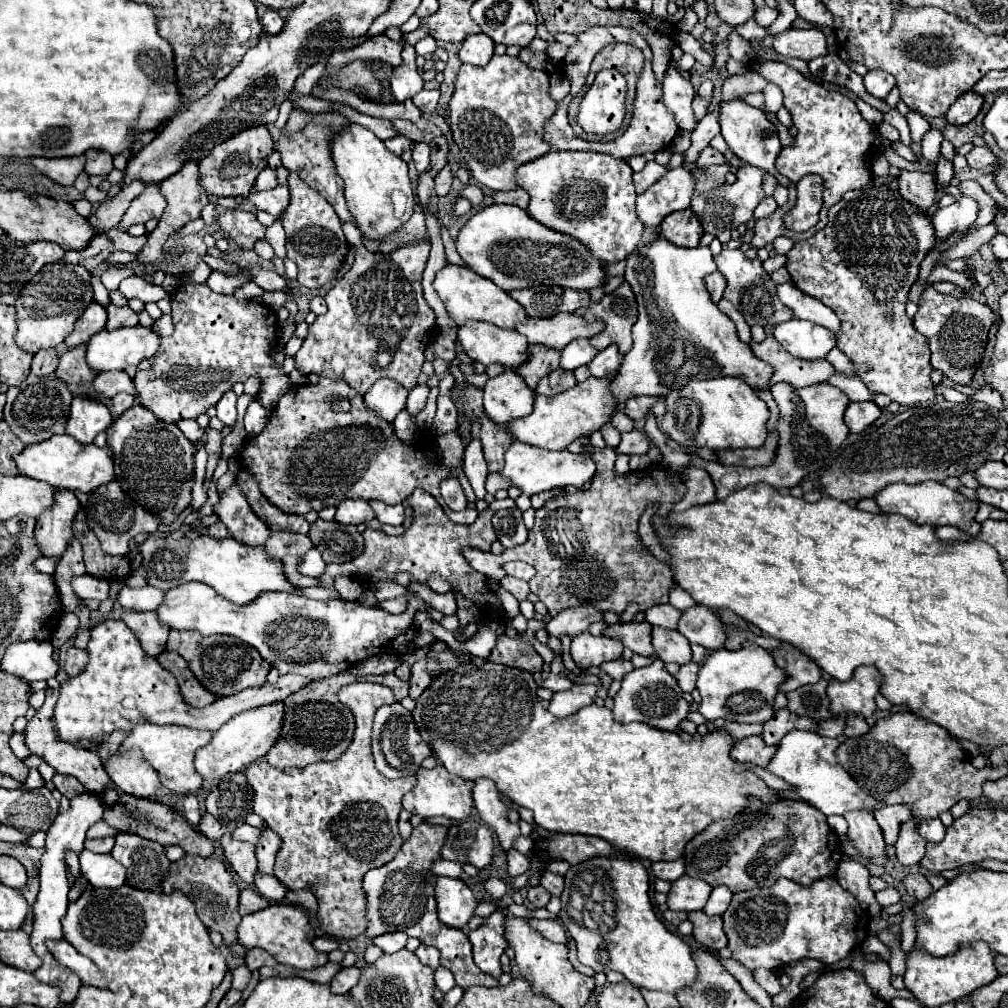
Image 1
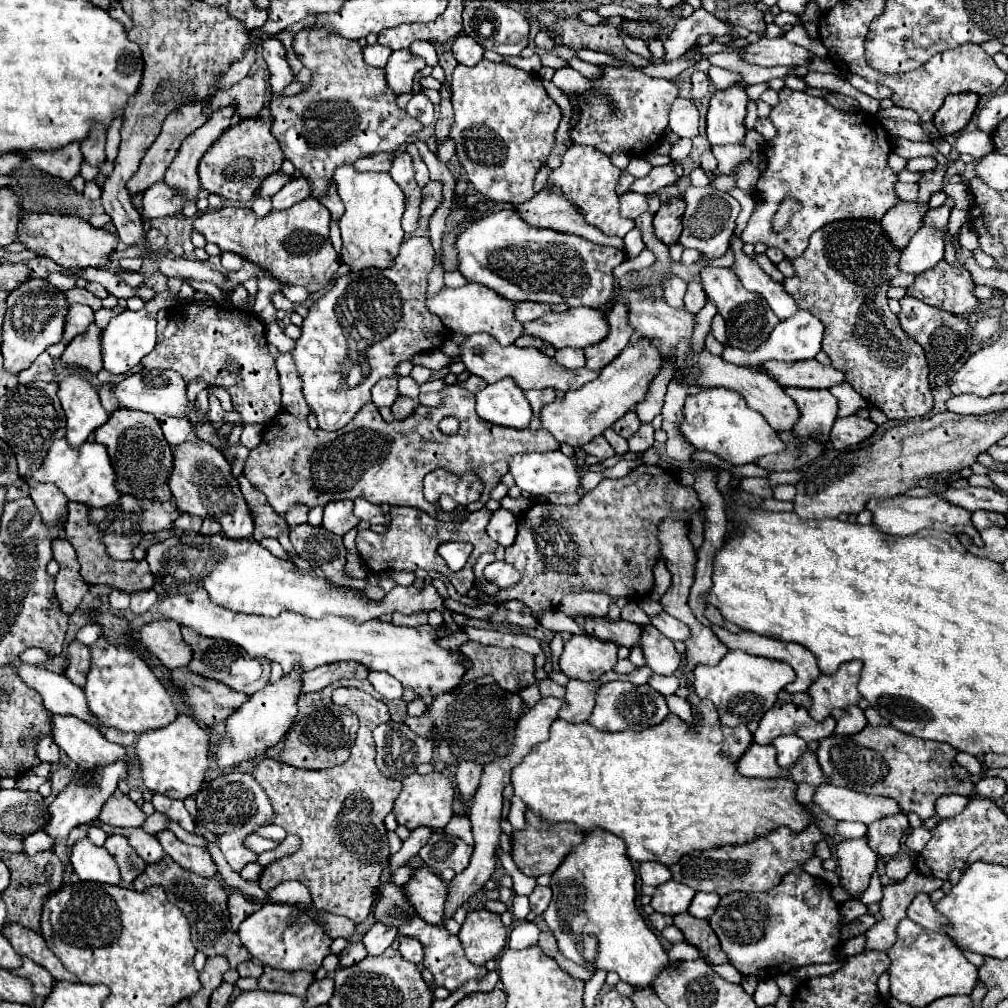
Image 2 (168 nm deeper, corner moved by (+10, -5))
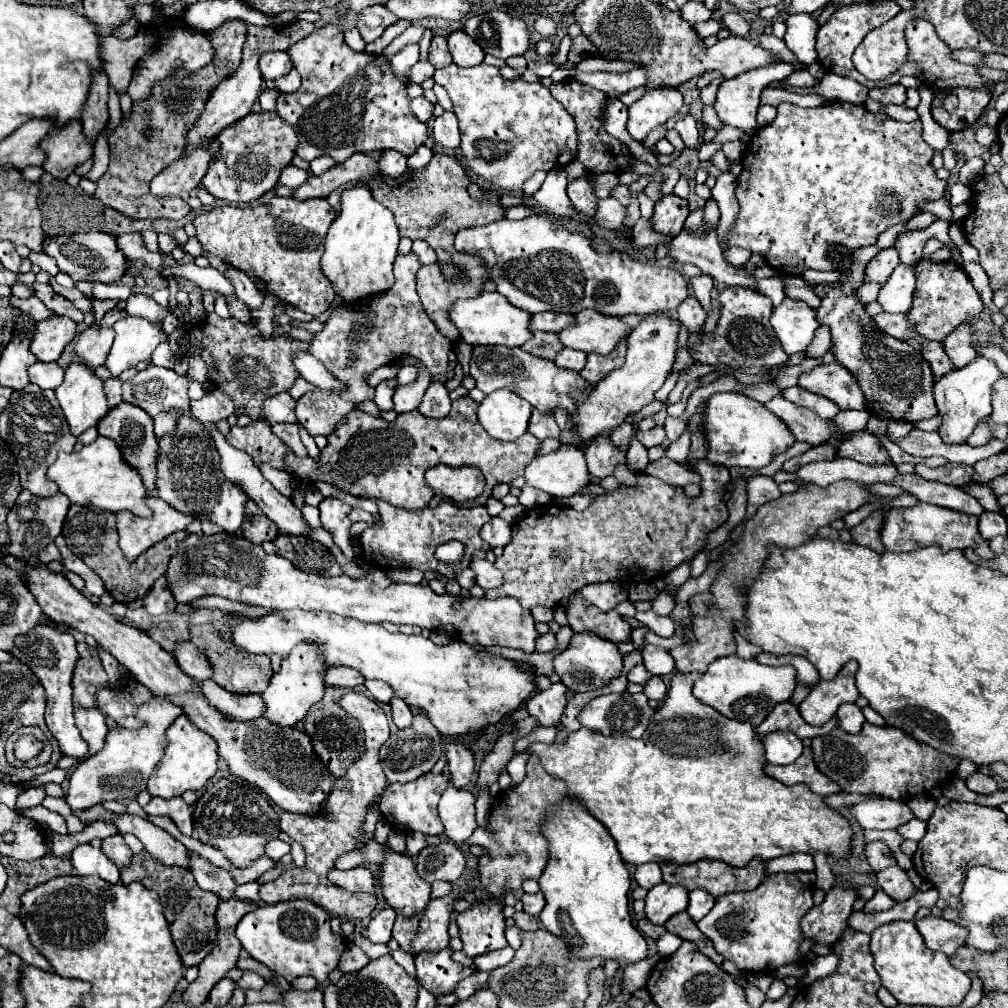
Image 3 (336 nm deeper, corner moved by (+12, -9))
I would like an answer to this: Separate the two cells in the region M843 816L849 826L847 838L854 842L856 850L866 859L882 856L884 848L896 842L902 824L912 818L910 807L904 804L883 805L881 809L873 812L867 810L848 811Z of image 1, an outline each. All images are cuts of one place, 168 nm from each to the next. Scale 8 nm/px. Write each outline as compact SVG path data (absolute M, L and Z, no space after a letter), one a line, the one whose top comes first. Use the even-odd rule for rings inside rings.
M904 804L883 805L873 812L883 831L885 842L890 846L896 842L902 824L912 818L910 807Z
M854 810L848 811L843 816L849 826L847 838L854 842L856 850L862 856L872 859L884 854L887 844L883 831L874 818L874 812Z

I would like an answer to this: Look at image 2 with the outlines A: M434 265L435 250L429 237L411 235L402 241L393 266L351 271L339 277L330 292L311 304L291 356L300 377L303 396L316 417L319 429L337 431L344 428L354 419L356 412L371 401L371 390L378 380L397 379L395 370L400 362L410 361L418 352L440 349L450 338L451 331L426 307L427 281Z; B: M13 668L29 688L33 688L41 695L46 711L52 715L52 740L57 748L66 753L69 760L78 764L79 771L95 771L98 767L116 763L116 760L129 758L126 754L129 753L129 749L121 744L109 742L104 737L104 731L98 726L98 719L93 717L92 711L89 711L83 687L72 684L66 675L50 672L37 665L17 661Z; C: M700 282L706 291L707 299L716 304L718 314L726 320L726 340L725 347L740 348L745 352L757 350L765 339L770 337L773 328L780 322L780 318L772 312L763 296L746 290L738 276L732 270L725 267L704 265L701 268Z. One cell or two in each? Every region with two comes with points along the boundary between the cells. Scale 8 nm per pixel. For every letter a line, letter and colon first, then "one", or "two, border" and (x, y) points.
A: one
B: two, border (52, 715), (71, 714), (97, 726)
C: one

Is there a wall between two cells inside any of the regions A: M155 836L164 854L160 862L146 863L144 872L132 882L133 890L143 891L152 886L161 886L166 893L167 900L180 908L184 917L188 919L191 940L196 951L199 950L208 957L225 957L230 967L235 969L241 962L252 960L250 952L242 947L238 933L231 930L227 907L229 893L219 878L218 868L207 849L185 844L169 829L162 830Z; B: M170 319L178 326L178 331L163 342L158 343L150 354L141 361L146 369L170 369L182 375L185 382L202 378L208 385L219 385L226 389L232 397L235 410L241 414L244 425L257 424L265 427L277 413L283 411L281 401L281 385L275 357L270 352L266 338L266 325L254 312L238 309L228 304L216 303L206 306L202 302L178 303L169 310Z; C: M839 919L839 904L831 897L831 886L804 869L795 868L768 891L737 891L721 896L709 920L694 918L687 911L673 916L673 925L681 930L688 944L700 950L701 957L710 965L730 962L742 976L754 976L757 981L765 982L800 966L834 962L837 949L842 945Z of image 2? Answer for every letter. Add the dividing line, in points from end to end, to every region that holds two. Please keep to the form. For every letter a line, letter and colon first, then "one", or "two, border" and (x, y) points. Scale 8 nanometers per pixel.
A: two, border (164, 853), (167, 853), (185, 869), (198, 873), (203, 877), (217, 876)
B: one
C: two, border (708, 920), (707, 922), (718, 940), (721, 950), (729, 961)

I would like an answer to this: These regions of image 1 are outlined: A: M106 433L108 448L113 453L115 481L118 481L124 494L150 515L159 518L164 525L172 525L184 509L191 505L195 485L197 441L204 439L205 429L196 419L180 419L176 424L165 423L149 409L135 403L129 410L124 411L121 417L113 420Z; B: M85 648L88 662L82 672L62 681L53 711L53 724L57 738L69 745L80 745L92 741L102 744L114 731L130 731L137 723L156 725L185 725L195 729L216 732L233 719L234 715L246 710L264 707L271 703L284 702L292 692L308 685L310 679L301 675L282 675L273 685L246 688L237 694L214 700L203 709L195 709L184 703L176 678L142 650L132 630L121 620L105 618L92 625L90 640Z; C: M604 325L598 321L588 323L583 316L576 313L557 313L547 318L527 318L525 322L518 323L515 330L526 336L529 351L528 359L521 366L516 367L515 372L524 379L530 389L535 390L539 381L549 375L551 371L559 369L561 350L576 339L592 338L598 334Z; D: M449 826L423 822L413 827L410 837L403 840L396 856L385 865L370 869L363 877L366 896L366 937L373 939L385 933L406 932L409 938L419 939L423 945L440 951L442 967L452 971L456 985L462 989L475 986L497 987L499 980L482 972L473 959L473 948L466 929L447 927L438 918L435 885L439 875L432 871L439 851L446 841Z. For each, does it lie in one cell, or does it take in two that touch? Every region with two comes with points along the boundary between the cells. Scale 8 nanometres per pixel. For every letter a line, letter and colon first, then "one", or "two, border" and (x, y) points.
A: two, border (175, 424), (184, 435), (196, 444)
B: one
C: two, border (530, 347), (541, 344), (560, 351)
D: one

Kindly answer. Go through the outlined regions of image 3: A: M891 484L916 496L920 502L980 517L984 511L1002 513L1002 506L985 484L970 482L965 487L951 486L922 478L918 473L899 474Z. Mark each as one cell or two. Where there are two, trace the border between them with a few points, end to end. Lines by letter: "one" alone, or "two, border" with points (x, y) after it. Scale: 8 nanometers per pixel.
A: two, border (962, 488), (969, 492), (985, 510)

